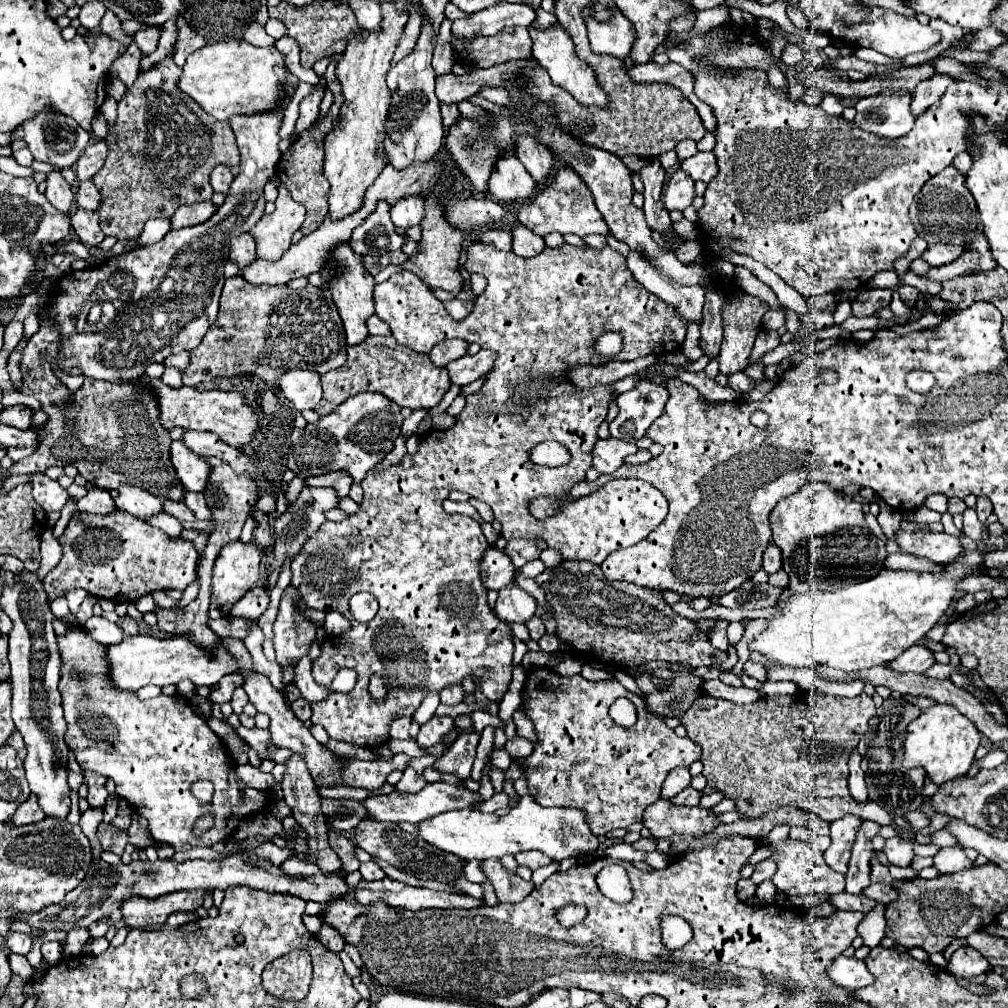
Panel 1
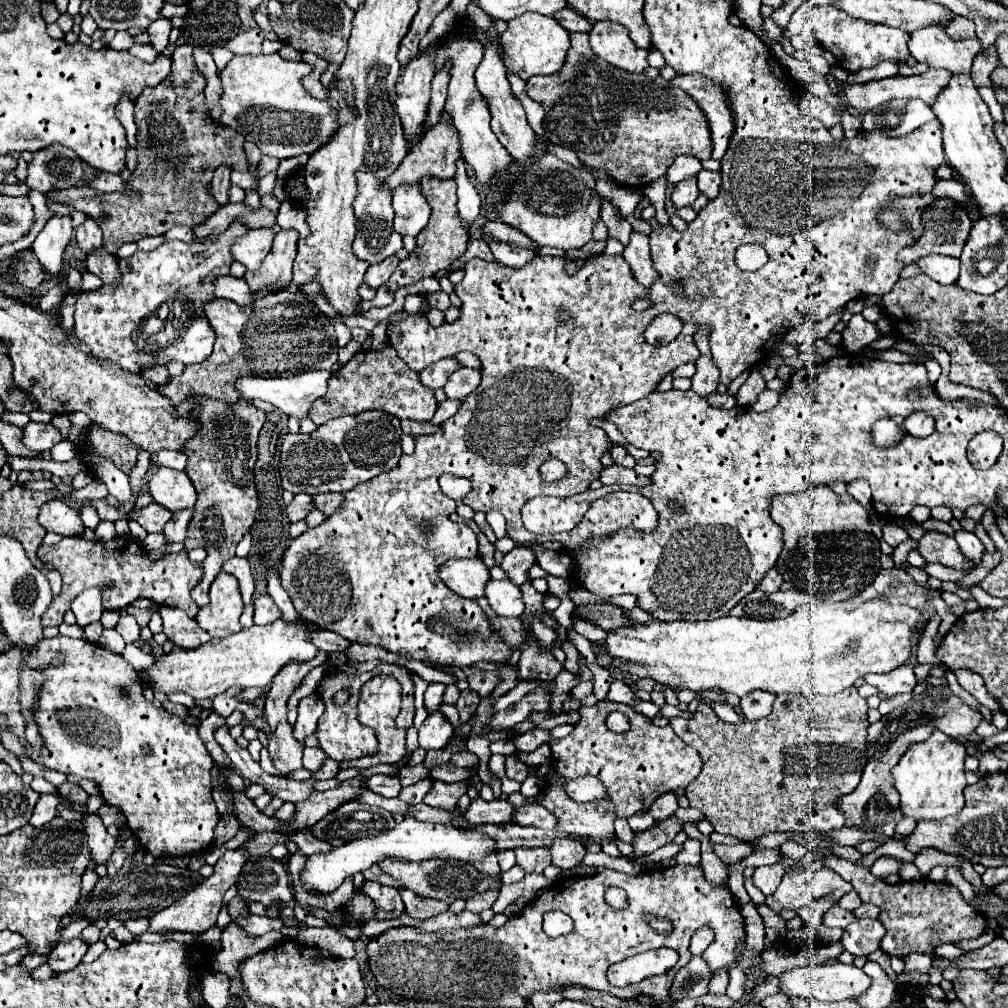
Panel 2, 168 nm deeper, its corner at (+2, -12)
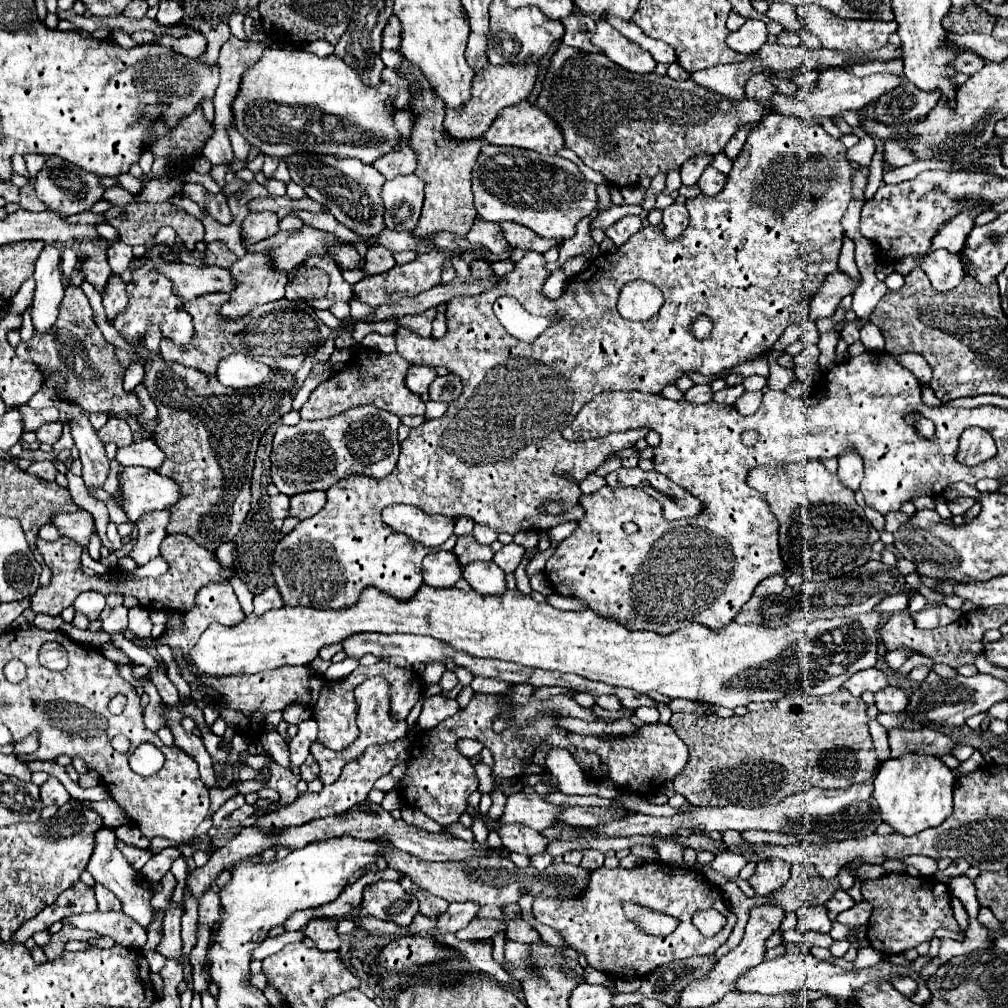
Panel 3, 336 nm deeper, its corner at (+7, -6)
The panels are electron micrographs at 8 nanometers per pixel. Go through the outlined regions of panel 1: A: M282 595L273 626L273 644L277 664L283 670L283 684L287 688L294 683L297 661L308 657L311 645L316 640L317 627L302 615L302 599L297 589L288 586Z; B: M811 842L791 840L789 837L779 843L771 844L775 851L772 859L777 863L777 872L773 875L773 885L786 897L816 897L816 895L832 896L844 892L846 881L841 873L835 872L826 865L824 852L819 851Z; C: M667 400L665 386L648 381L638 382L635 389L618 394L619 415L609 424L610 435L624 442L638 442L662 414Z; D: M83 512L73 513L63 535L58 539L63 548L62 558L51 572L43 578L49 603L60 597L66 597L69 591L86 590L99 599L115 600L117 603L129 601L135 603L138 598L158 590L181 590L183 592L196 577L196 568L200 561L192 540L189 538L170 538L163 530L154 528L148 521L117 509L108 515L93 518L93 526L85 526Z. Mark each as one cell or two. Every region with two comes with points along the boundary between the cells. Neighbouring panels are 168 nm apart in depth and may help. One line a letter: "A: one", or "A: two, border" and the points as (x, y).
A: one
B: one
C: one
D: one

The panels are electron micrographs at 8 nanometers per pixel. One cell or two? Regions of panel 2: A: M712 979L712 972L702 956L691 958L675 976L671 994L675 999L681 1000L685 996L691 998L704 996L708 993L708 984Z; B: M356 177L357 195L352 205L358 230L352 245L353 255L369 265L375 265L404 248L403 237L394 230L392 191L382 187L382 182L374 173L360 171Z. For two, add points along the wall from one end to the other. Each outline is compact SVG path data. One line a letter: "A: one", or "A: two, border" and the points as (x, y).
A: one
B: one

